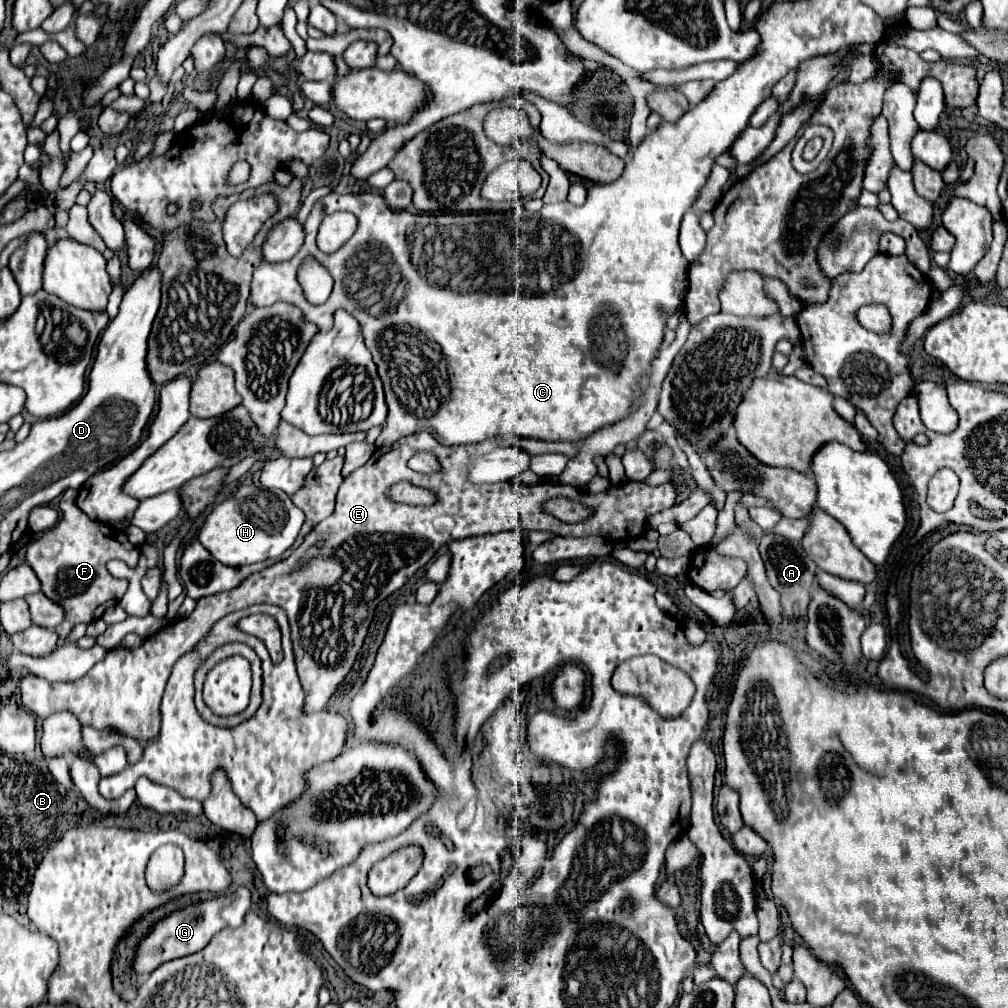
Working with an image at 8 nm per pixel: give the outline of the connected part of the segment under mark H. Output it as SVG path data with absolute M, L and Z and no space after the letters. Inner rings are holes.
M240 486L238 494L222 500L204 520L198 540L202 546L226 566L244 566L278 558L296 540L304 522L304 512L296 508L290 496L276 488Z

